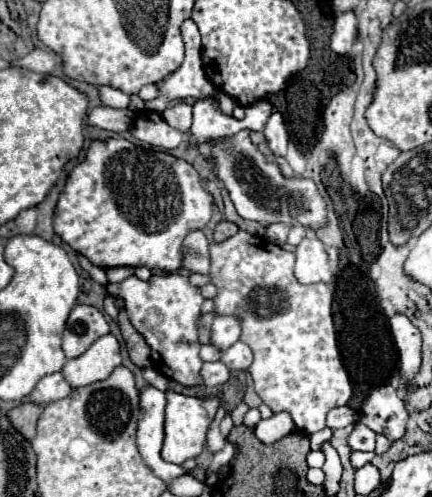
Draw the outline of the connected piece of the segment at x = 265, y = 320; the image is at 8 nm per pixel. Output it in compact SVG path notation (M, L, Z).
M243 230L221 244L211 244L209 254L209 276L217 286L217 294L213 298L215 314L239 318L243 328L241 342L245 342L255 354L249 368L255 392L273 412L291 414L299 431L311 434L324 429L327 412L335 406L345 406L353 394L349 376L339 358L337 335L331 318L333 290L327 284L301 284L293 274L293 252L285 252L277 244Z

